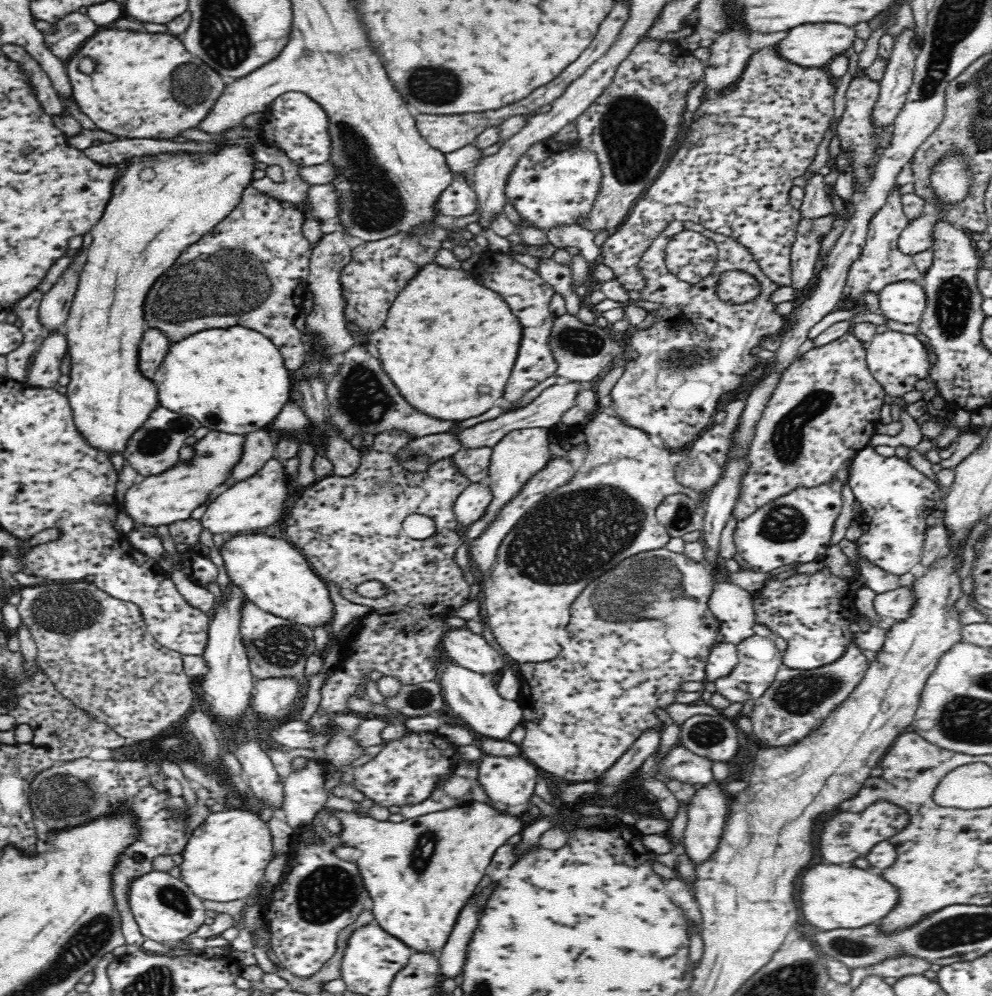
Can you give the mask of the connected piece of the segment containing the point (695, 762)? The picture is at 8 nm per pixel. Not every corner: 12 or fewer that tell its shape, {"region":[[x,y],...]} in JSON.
{"region":[[678,744],[662,760],[662,782],[713,779],[713,762]]}

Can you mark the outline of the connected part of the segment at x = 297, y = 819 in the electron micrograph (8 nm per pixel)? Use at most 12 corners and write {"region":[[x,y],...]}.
{"region":[[324,762],[292,772],[283,783],[284,819],[293,830],[328,799]]}

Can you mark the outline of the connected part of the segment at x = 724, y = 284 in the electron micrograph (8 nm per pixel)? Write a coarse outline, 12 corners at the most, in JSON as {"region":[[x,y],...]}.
{"region":[[725,270],[716,289],[720,299],[740,304],[760,286],[742,270]]}

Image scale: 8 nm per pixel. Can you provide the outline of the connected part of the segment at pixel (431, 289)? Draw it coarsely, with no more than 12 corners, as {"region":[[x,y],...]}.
{"region":[[423,264],[368,334],[402,396],[462,422],[501,403],[522,323]]}

